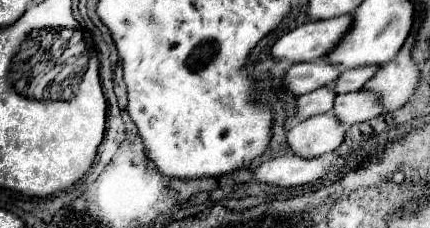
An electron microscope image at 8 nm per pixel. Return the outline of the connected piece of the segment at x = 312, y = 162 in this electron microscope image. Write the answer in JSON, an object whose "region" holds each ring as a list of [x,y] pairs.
{"region":[[[286,154],[272,158],[256,168],[254,176],[260,182],[278,184],[278,186],[300,186],[314,182],[330,172],[332,154],[318,158],[302,158],[298,154]]]}

